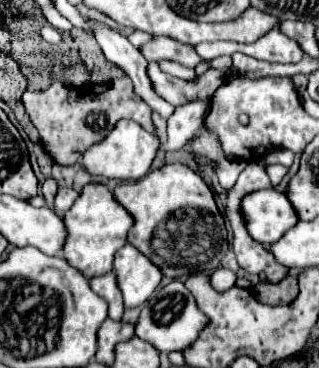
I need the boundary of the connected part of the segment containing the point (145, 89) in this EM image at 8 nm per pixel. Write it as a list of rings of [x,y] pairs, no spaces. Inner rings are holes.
[[[92,24],[92,28],[96,30],[96,40],[104,52],[104,56],[114,62],[116,66],[120,66],[128,78],[134,82],[134,92],[138,96],[142,96],[142,100],[154,110],[158,112],[162,118],[170,118],[172,112],[174,112],[174,106],[170,106],[164,98],[160,98],[154,88],[152,88],[152,82],[148,78],[148,72],[146,72],[146,66],[148,66],[148,60],[140,54],[140,50],[136,50],[128,38],[120,36],[116,30],[108,28],[106,24]]]

